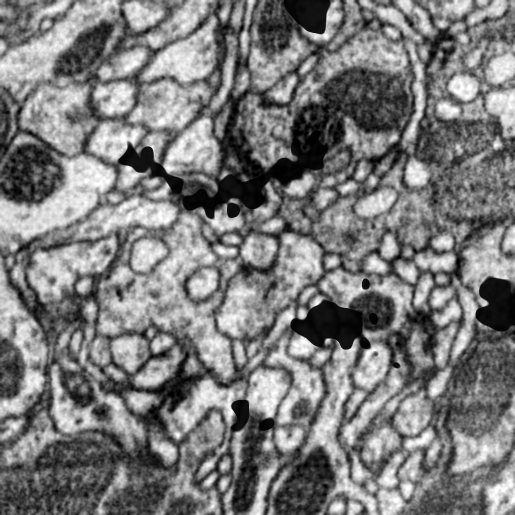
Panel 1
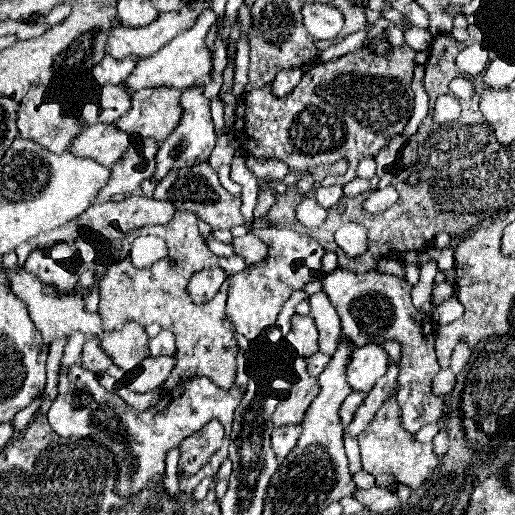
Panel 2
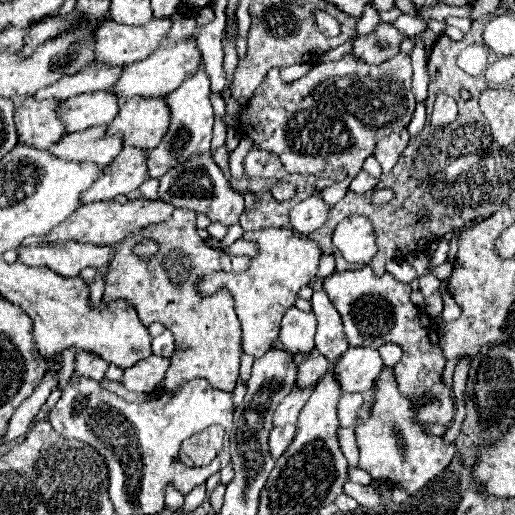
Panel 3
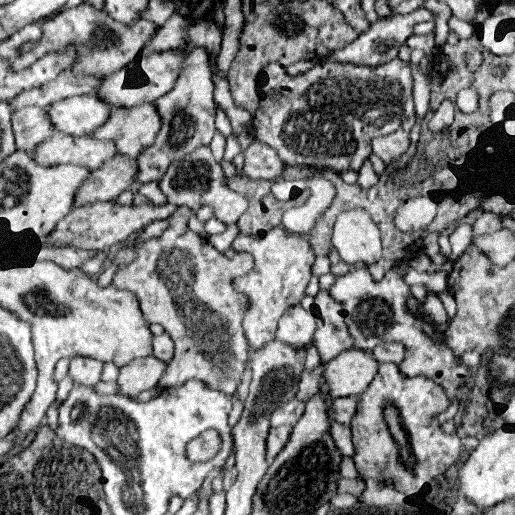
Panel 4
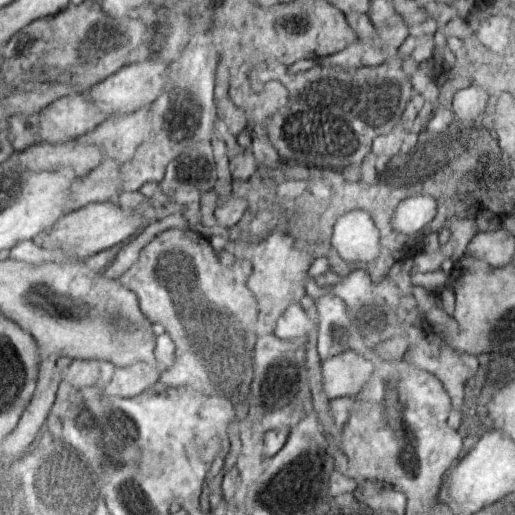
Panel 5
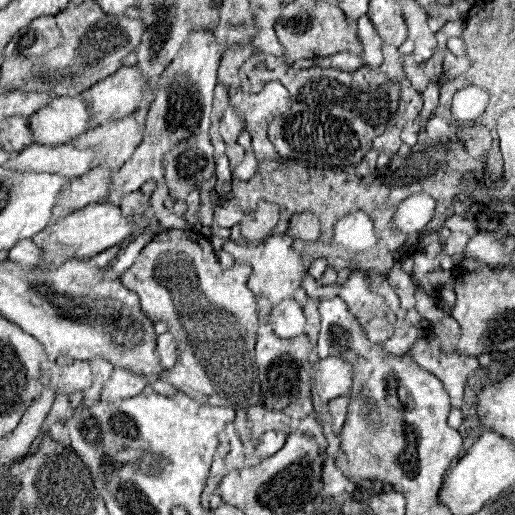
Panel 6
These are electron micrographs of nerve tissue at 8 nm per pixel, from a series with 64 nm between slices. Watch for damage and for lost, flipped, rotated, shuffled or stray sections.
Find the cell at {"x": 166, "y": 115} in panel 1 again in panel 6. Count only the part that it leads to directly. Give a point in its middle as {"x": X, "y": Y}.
{"x": 115, "y": 142}

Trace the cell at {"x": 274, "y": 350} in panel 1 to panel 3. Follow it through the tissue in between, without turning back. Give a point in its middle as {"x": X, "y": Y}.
{"x": 288, "y": 413}

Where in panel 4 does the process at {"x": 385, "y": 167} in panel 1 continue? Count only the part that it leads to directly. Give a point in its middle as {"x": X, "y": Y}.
{"x": 389, "y": 150}

